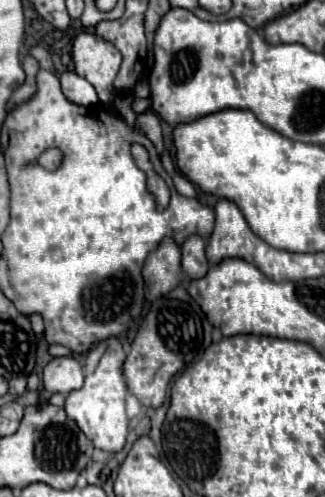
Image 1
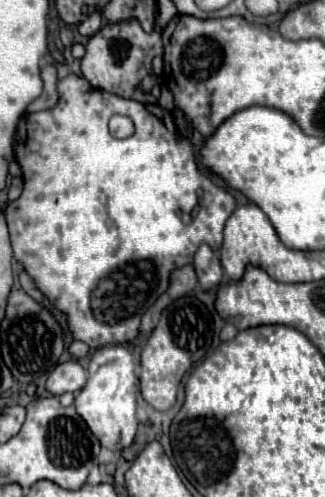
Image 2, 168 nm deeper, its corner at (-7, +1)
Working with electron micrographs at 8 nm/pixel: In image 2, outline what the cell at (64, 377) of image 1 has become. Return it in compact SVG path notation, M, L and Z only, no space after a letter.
M67 361L67 363L59 363L53 371L51 371L51 375L49 375L49 379L47 379L47 391L51 393L51 395L63 395L63 393L75 393L75 391L79 391L83 385L85 385L85 381L87 381L87 373L85 373L85 369L77 363L77 361Z

